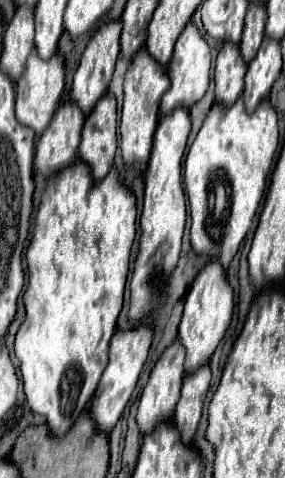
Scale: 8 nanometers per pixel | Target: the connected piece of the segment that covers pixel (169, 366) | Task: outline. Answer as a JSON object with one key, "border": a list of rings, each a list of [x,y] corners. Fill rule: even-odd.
{"border":[[[176,339],[170,347],[166,347],[166,351],[156,361],[156,365],[150,373],[150,379],[148,379],[144,391],[142,391],[140,405],[138,405],[138,415],[136,415],[136,421],[138,421],[138,427],[140,427],[142,435],[150,433],[156,427],[156,423],[166,421],[174,415],[174,407],[178,403],[180,387],[182,387],[182,379],[184,379],[184,367],[182,365],[184,365],[184,345],[180,343],[180,339]]]}

